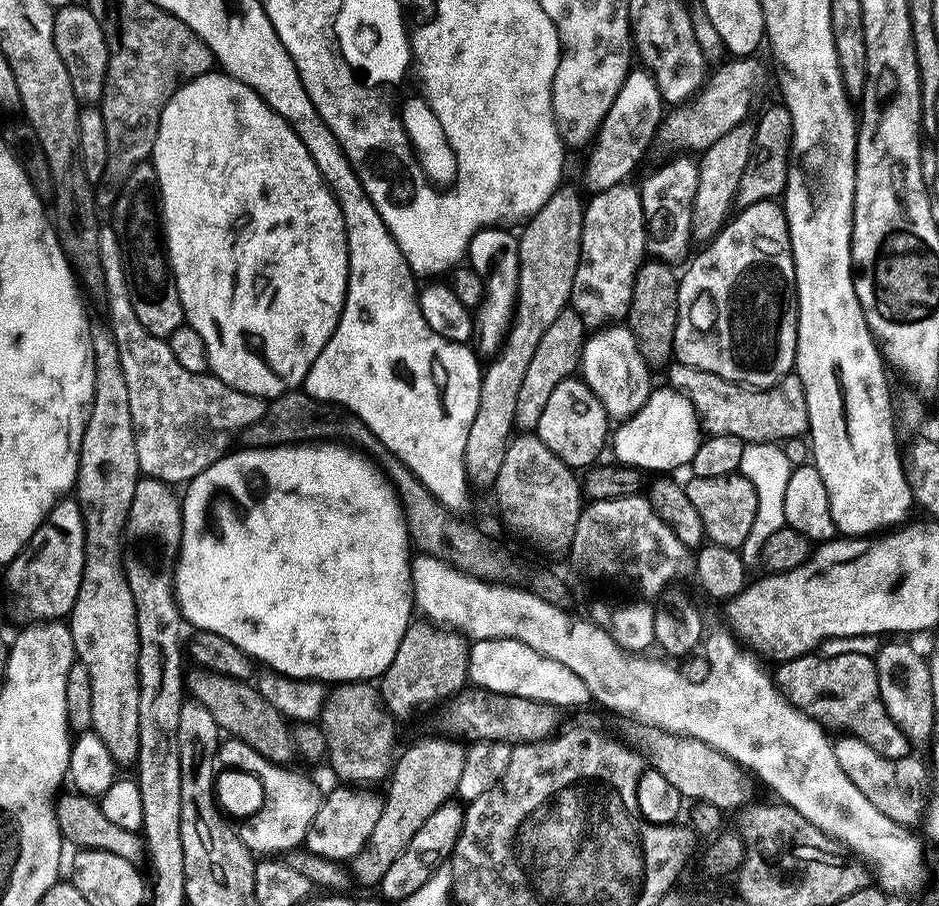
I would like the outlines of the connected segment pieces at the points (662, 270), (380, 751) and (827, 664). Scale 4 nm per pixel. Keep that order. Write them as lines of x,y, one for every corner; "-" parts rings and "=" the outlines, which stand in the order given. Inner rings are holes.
655,258
640,265
634,284
634,294
630,310
626,317
627,327
632,329
632,337
636,340
642,358
649,369
660,368
674,356
674,332
678,326
678,283
677,273
669,264
=
363,680
340,682
327,693
318,725
325,734
327,759
332,759
332,768
336,771
337,781
352,786
368,786
371,780
380,780
389,775
393,767
392,742
396,734
393,717
384,707
379,687
375,683
=
821,654
799,656
785,660
774,672
780,691
793,707
808,713
825,729
837,728
840,734
856,736
866,746
878,750
888,760
897,760
909,755
908,739
886,714
886,706
880,701
880,687
876,662
873,657
862,654
838,654
826,657

